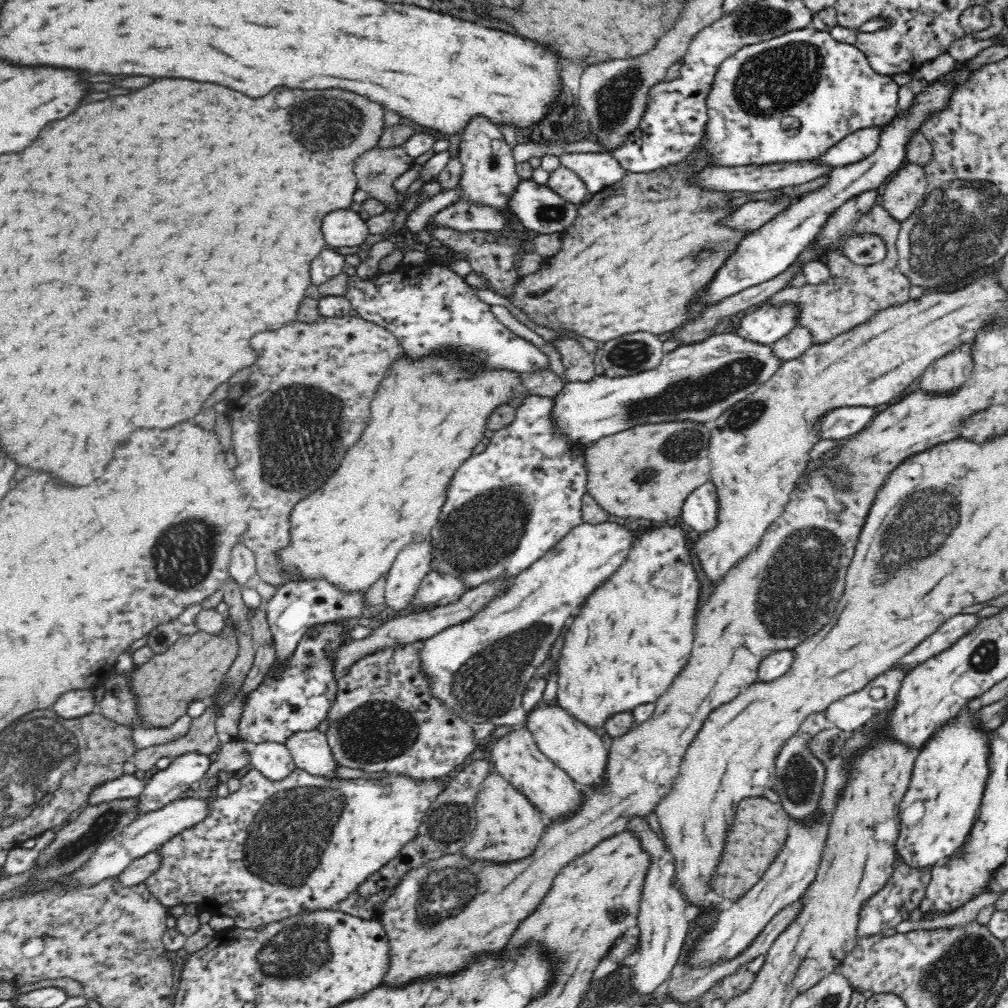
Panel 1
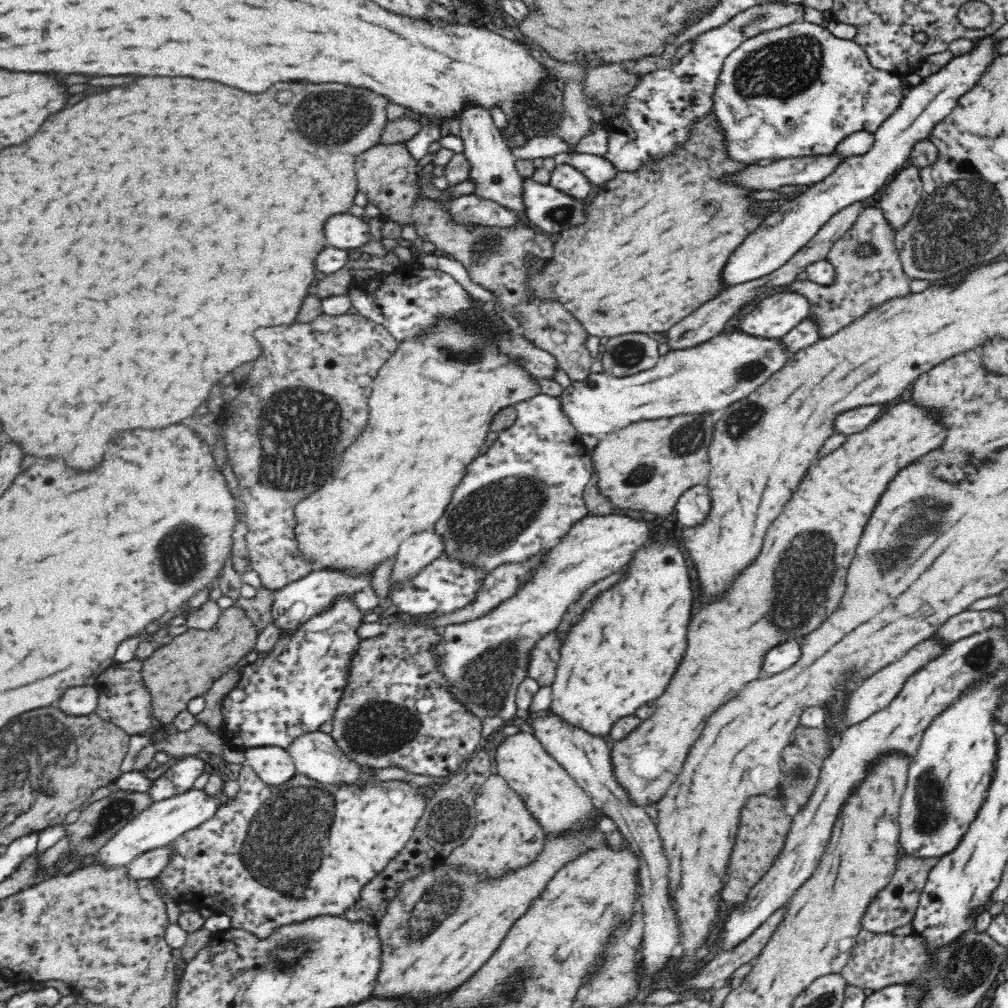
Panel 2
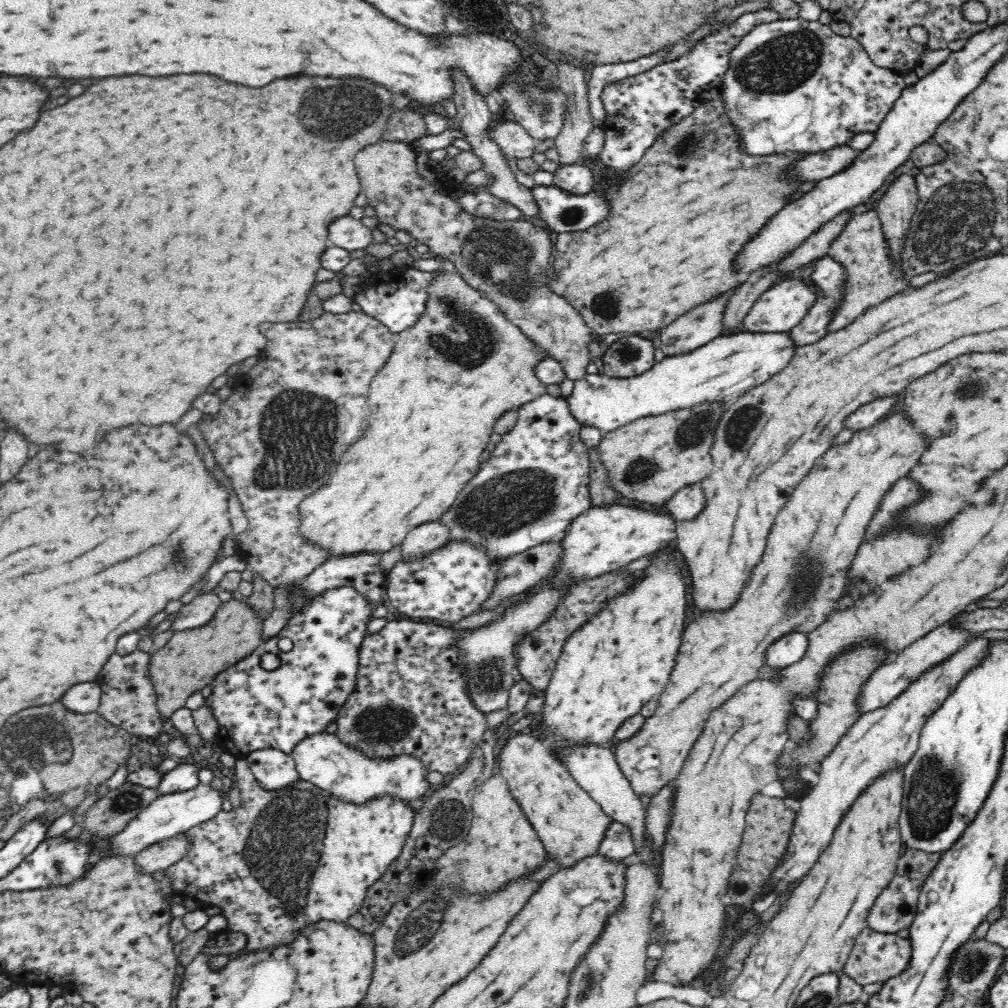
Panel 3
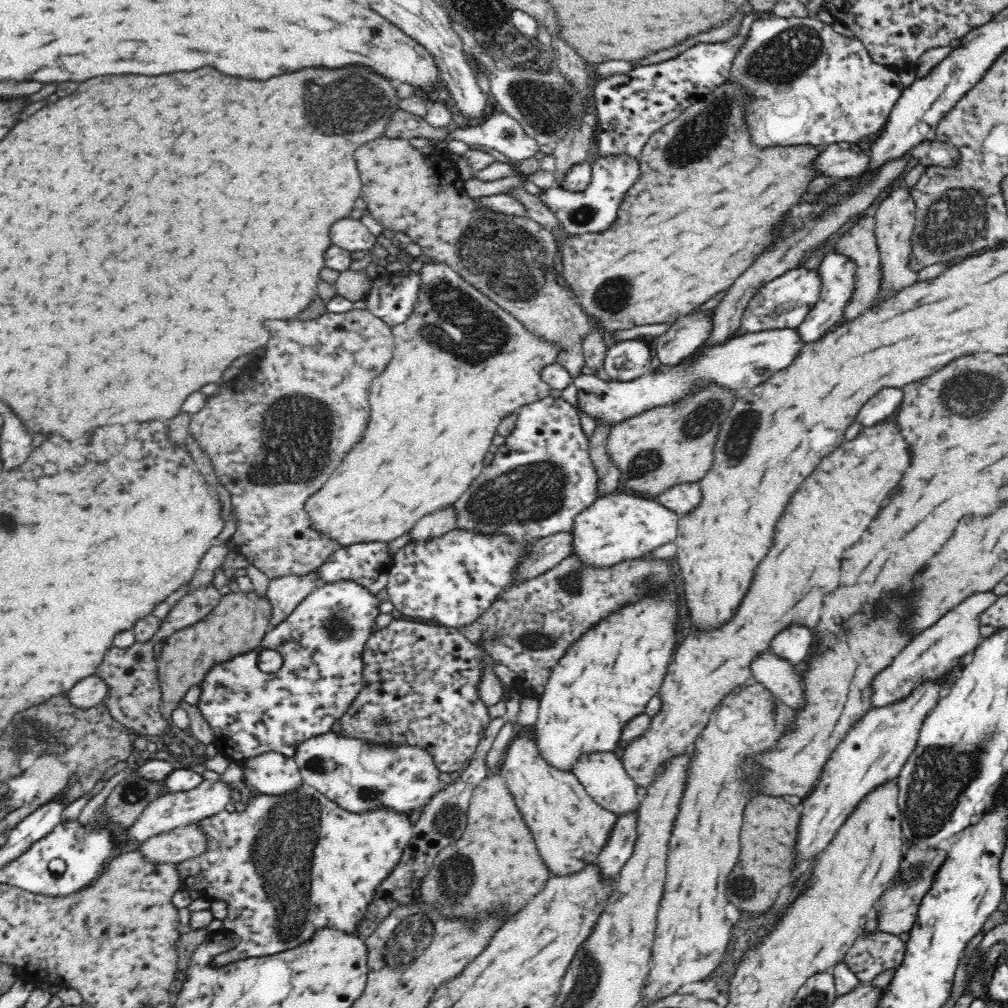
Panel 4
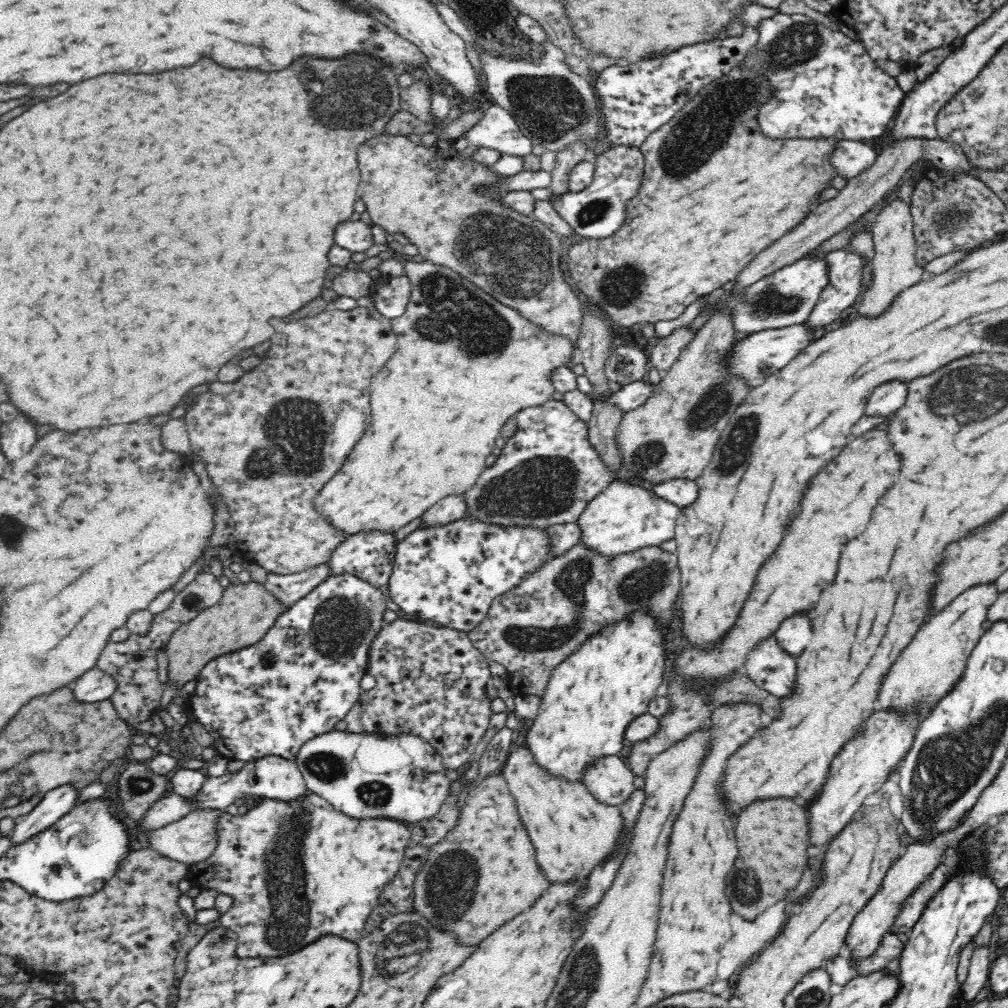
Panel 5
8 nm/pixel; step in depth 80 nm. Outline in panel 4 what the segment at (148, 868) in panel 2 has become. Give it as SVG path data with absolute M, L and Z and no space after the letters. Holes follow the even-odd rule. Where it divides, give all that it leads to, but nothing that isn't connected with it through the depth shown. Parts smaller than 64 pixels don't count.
M198 824L186 825L153 836L138 851L150 863L180 863L198 856L206 848L206 837Z

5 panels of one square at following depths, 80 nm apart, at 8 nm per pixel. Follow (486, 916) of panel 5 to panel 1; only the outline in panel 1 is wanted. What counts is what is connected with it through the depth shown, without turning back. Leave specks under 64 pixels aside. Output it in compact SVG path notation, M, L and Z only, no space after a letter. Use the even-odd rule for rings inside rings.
M498 772L488 774L482 781L477 792L474 812L476 826L472 831L470 842L464 848L464 854L474 860L482 858L494 862L512 862L526 858L534 852L540 840L540 832L544 830L536 806L532 806L532 802Z

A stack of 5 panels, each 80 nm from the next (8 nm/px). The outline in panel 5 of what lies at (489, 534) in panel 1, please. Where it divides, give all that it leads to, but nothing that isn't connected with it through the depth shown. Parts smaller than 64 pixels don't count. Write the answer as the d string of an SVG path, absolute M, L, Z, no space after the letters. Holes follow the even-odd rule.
M550 398L541 406L524 408L516 414L517 428L514 436L506 439L502 453L492 466L480 473L478 480L463 495L466 519L474 519L500 527L532 527L548 530L559 524L576 523L580 514L595 496L613 480L608 467L594 451L589 440L589 430L562 400Z

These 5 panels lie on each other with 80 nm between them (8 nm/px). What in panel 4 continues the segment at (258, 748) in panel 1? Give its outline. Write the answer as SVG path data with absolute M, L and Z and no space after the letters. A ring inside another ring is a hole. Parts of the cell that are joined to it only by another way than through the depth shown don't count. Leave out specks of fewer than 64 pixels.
M266 752L244 760L243 779L237 786L253 786L262 794L278 796L296 790L303 783L298 763L280 752Z

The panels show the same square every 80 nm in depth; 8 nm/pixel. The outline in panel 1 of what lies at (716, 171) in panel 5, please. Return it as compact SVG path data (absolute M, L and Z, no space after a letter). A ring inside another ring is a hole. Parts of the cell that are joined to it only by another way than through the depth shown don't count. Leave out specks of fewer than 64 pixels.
M698 147L694 149L694 152L690 155L687 161L682 164L668 166L664 169L660 169L654 172L636 174L627 172L622 180L615 182L603 188L601 192L596 192L594 195L589 195L586 202L581 204L578 209L576 218L572 222L571 226L564 228L563 245L560 252L557 252L554 256L545 257L544 264L542 264L538 273L530 274L519 279L514 286L514 292L508 296L508 299L512 305L520 309L526 316L536 325L547 327L554 330L572 330L576 332L578 336L584 336L594 340L596 344L598 342L608 342L614 340L616 337L627 335L633 332L651 332L655 335L664 334L664 332L673 331L682 323L688 321L688 306L690 302L694 300L694 296L698 292L702 291L702 288L714 278L716 272L725 264L727 258L731 255L730 252L734 252L734 248L737 248L737 244L744 238L744 233L730 229L724 225L718 225L716 220L720 220L722 216L726 214L732 214L734 210L729 208L728 194L724 192L709 192L703 190L698 185L692 185L688 183L688 178L700 173L704 167L714 166L713 162L705 164L700 162L694 170L687 170L687 164L690 163L699 152Z

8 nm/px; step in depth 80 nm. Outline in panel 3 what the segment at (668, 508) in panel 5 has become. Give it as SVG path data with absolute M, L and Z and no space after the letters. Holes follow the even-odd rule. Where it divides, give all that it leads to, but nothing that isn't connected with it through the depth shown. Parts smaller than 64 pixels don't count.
M621 503L609 507L591 507L574 519L568 534L560 542L562 554L560 562L548 576L538 584L528 588L524 598L508 606L500 618L492 623L470 631L453 630L457 634L458 664L456 671L463 674L467 686L466 695L476 705L478 711L488 714L497 710L508 711L510 689L515 686L517 674L516 648L520 642L544 626L563 602L574 585L586 579L618 571L643 556L664 548L670 540L676 538L676 520L672 515L660 509L640 510L638 505Z

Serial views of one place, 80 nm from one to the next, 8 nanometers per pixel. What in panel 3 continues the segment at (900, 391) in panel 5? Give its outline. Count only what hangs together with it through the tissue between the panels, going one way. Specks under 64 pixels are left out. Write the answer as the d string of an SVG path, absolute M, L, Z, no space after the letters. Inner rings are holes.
M898 395L873 400L869 402L870 404L862 406L859 410L846 416L842 420L842 425L844 425L844 428L853 430L853 432L870 428L870 426L882 420L884 416L886 417L892 413L900 401L901 397Z

